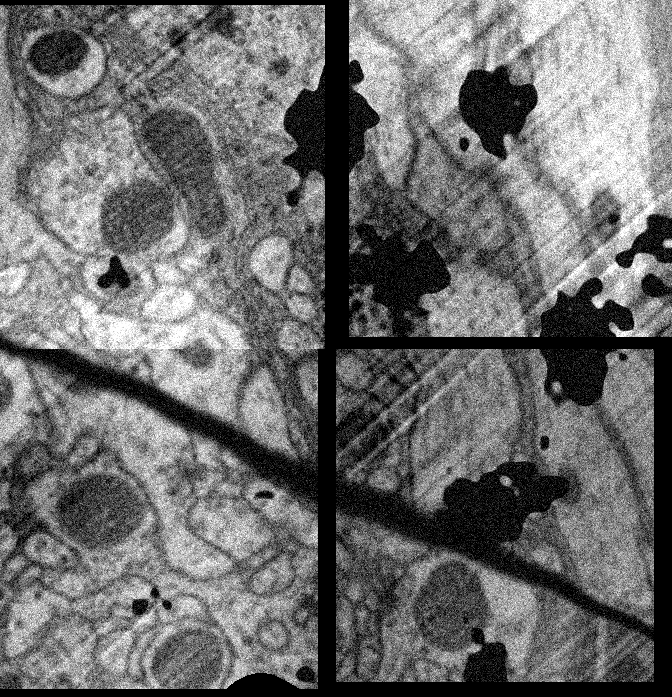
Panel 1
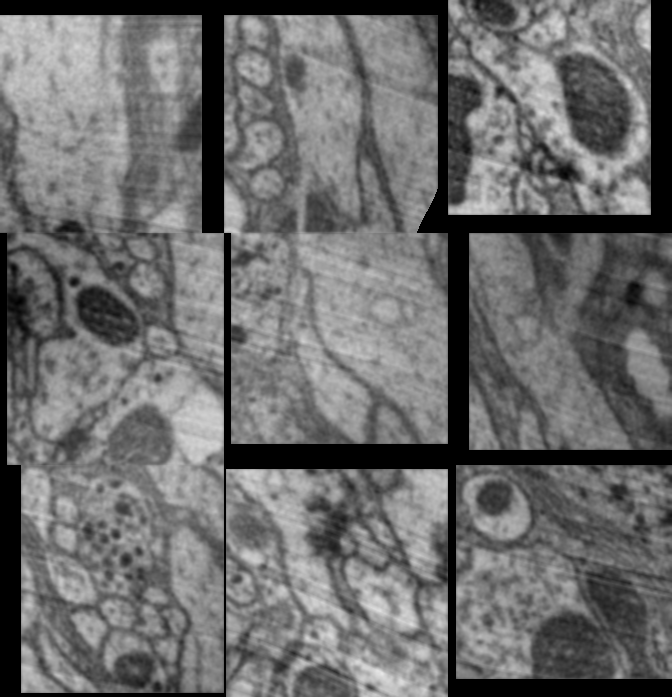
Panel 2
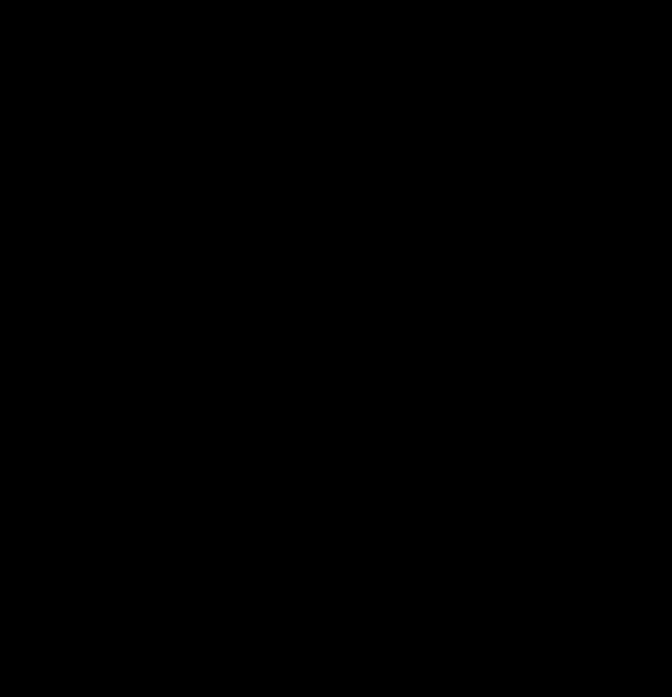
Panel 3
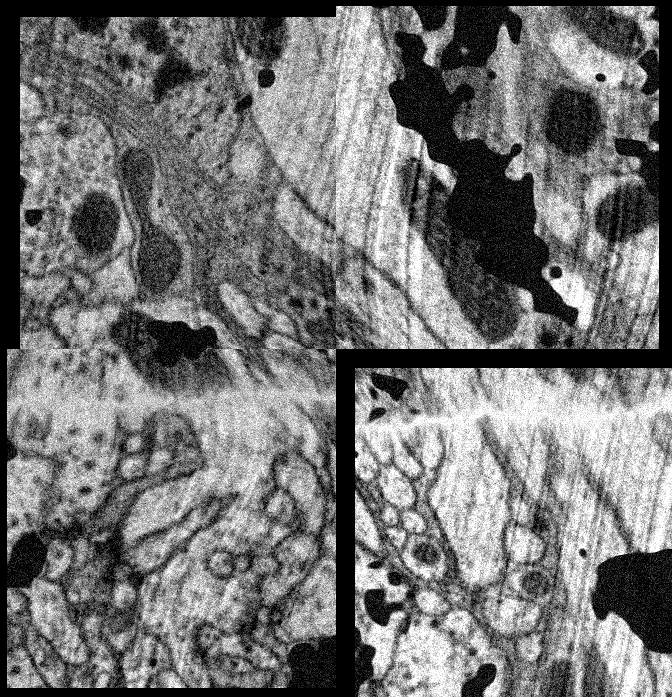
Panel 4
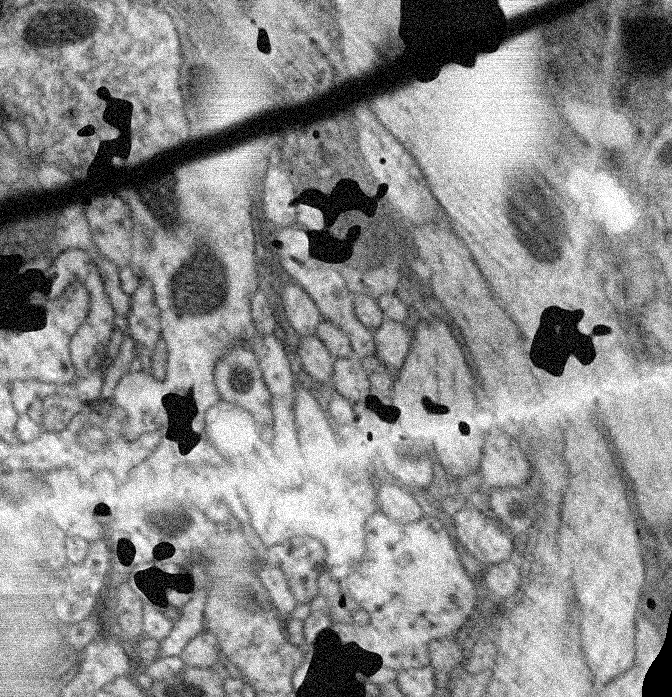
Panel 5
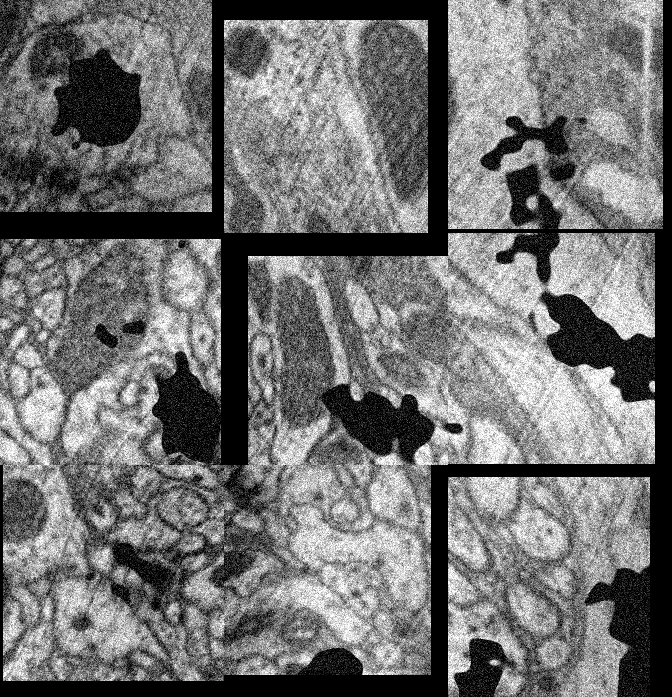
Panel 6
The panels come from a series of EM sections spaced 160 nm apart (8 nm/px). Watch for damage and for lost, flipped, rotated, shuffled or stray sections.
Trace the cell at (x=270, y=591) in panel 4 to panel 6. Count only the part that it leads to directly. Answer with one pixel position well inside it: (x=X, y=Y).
(x=305, y=480)

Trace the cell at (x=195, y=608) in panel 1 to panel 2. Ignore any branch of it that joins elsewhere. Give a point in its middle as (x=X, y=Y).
(x=323, y=634)

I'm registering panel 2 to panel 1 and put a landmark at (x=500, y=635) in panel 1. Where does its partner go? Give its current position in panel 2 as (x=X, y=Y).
(x=188, y=463)

